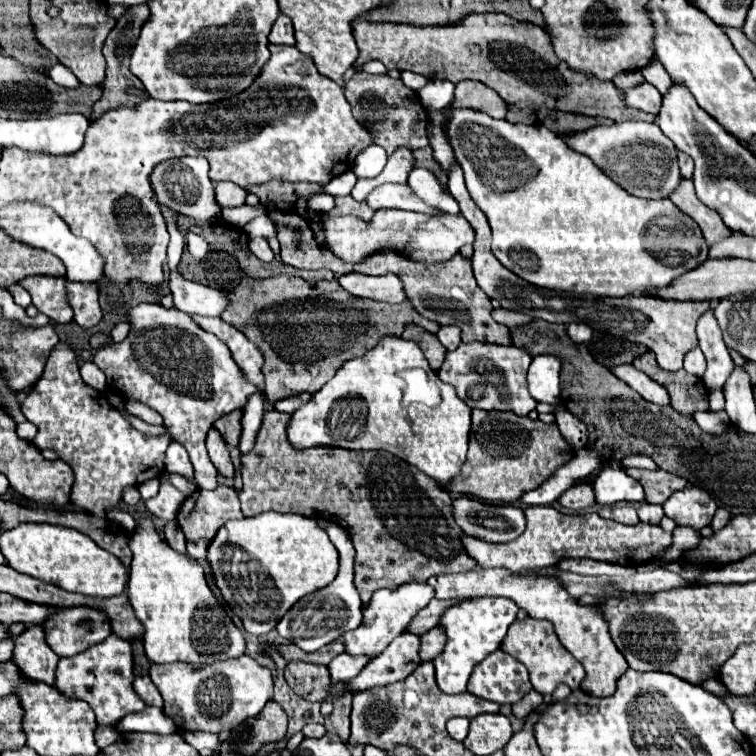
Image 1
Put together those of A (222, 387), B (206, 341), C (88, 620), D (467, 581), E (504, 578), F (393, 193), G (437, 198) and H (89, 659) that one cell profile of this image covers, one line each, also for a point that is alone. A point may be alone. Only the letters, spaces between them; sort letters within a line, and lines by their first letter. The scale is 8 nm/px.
A B
C
D E
F
G
H

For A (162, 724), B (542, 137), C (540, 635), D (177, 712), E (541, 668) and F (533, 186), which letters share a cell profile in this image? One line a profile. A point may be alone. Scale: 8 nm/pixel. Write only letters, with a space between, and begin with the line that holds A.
A
B F
C E
D

